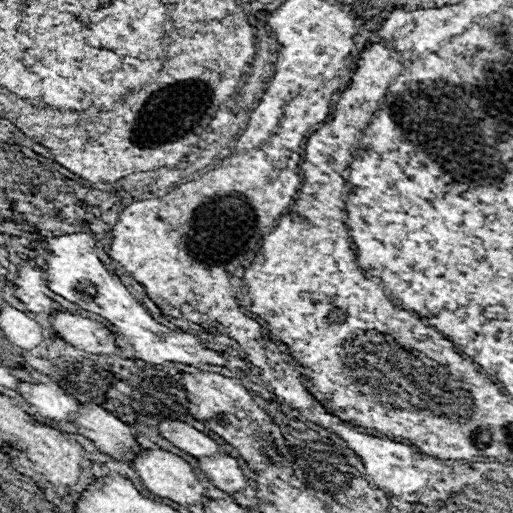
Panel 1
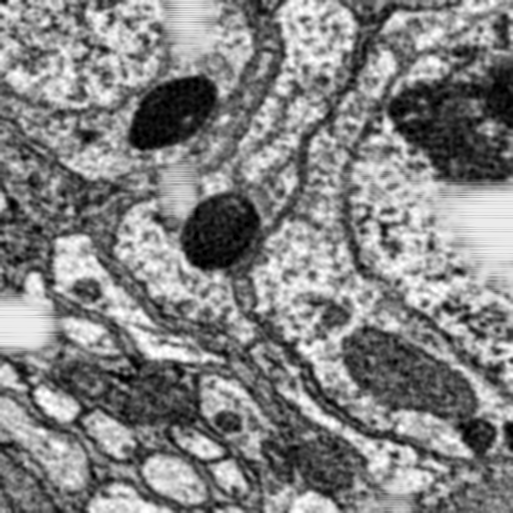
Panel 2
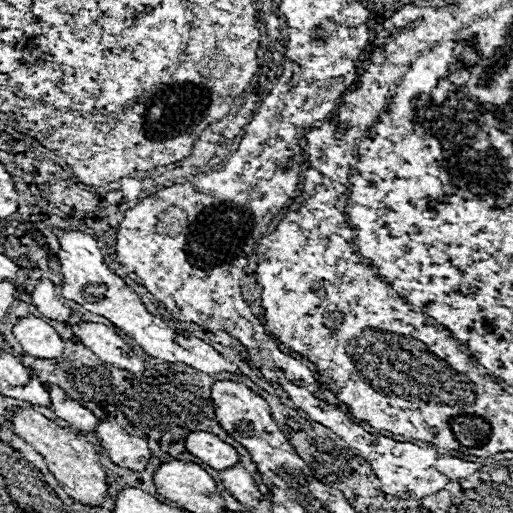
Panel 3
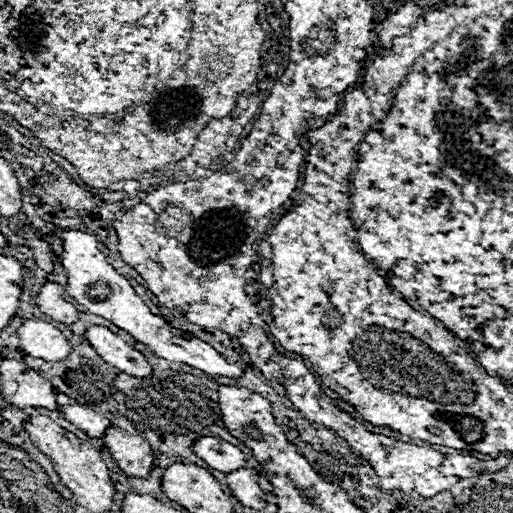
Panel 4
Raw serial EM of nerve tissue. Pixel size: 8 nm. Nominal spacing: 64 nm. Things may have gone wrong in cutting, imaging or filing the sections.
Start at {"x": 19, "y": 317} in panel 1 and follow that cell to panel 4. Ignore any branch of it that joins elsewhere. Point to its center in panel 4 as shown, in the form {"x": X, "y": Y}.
{"x": 39, "y": 338}

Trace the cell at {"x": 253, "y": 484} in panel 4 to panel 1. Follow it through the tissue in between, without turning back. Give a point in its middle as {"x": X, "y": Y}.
{"x": 222, "y": 469}

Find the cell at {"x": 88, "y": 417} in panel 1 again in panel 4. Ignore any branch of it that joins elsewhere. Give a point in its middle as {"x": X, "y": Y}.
{"x": 132, "y": 454}

